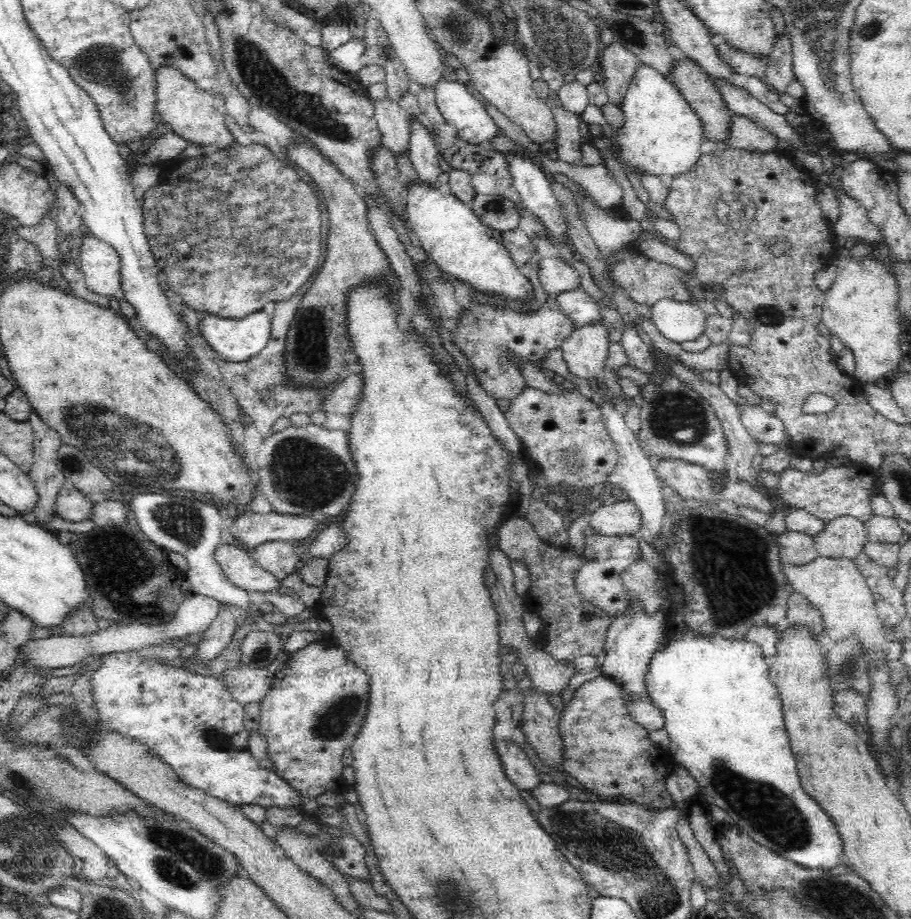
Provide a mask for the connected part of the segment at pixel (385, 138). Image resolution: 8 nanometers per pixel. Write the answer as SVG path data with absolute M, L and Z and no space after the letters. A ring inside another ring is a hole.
M385 97L373 102L374 116L381 134L381 144L396 157L409 147L409 116L396 101Z

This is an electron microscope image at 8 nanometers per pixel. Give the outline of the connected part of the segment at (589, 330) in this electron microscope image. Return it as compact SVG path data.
M586 324L572 331L572 335L562 342L560 348L570 374L576 378L584 378L594 385L603 376L608 357L606 325Z

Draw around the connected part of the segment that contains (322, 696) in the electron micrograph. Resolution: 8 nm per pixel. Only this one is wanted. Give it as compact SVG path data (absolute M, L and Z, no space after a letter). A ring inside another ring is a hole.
M316 641L289 655L285 667L274 675L271 690L261 703L259 732L268 740L268 758L275 766L274 772L293 786L303 798L313 798L328 790L340 792L340 788L347 784L342 776L342 758L365 724L370 703L369 682L368 675L346 659L346 651L336 646L324 648ZM330 702L344 704L338 708Z

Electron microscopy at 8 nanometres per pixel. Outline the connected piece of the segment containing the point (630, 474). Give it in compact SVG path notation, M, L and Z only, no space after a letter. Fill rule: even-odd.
M606 403L600 406L601 417L605 427L607 428L610 438L614 441L619 454L618 464L616 468L610 472L607 480L600 485L593 487L590 490L586 490L584 496L590 496L591 499L598 497L600 493L604 491L604 488L608 484L616 485L616 492L622 496L627 497L630 501L636 503L638 511L640 511L640 532L639 534L644 539L644 542L652 545L654 540L660 536L662 532L662 526L664 526L663 520L665 517L665 501L662 498L663 485L658 478L655 470L652 469L648 457L642 453L638 440L636 440L635 434L627 427L625 417L619 411L614 409L614 405Z

